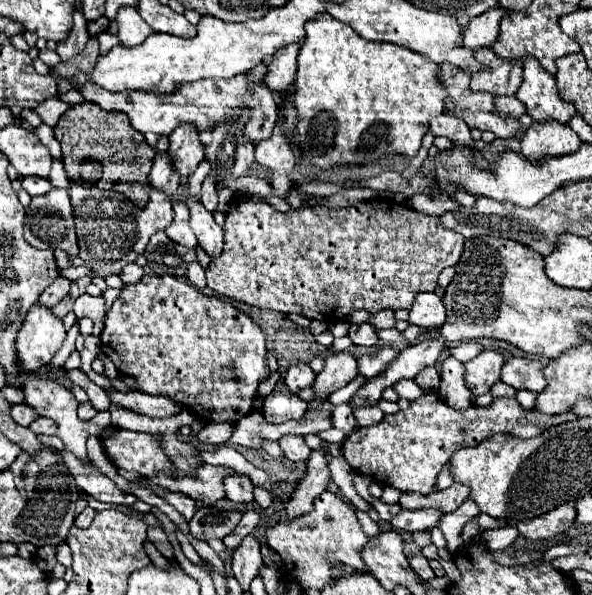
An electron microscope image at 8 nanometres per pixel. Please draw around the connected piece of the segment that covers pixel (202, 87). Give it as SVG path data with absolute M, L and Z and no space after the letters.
M238 75L232 79L202 79L178 85L174 93L150 93L150 91L130 91L130 93L110 93L96 83L86 83L80 93L86 101L100 105L104 111L122 111L130 117L132 127L140 133L156 133L168 137L178 125L192 123L196 125L198 133L214 129L224 119L232 117L234 109L250 109L250 117L244 123L242 135L250 145L258 145L260 141L268 139L274 131L278 121L278 107L276 101L266 87L264 81L250 81L246 75Z

